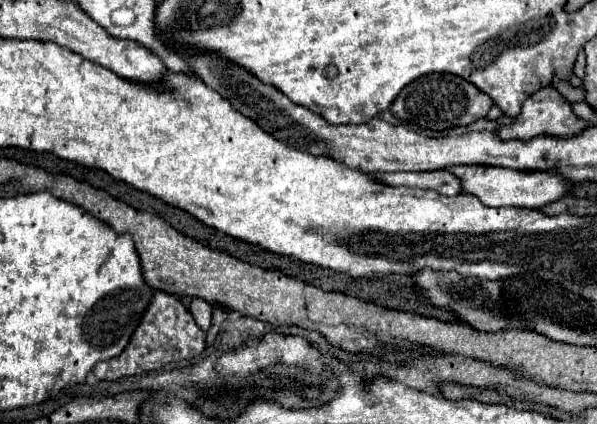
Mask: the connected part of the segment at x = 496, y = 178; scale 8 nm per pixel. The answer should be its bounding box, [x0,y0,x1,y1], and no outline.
[446,165,566,209]

